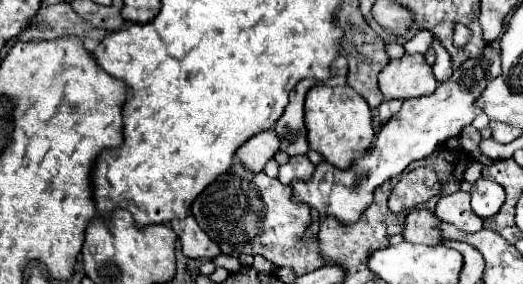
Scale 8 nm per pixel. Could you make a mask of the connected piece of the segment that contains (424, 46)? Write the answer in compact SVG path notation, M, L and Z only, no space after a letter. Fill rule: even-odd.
M420 31L416 37L412 37L406 43L406 53L408 55L416 55L416 53L426 55L432 49L432 41L434 41L434 37L428 31Z

